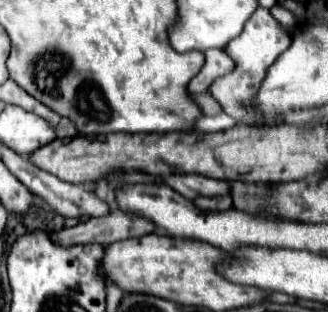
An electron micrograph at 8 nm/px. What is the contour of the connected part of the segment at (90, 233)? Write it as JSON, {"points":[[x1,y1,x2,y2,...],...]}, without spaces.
{"points":[[116,209,106,217,84,219,70,229,54,231,54,233,50,233,50,239,60,247,88,245,88,243,100,243,106,247,114,241,142,237,152,231,154,231,154,225,150,221,146,221,142,217,132,217,130,213,120,213]]}

